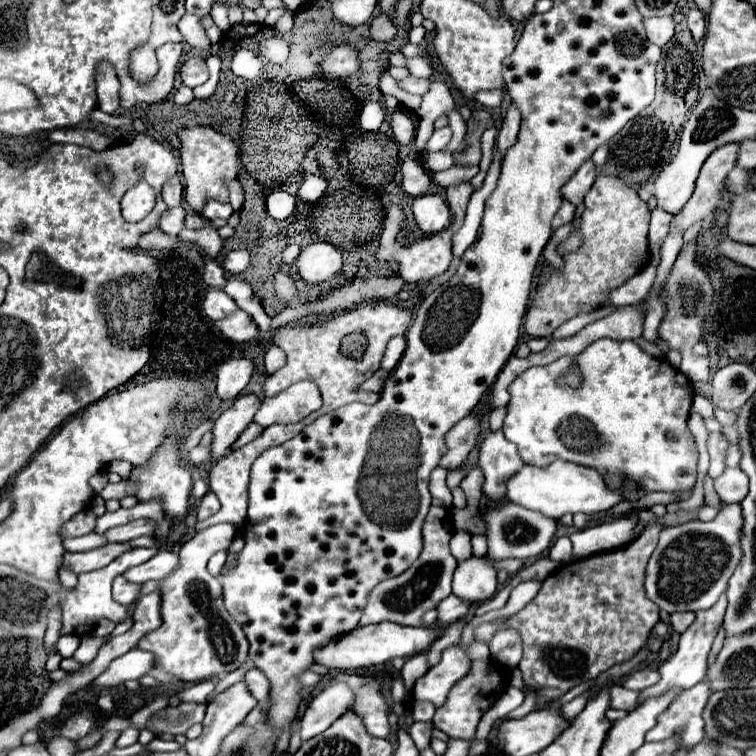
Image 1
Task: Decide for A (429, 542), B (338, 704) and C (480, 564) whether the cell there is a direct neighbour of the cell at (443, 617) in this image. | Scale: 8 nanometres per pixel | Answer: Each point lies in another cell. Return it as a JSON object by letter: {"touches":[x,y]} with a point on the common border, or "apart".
{"A":{"touches":[442,599]},"B":"apart","C":{"touches":[462,599]}}

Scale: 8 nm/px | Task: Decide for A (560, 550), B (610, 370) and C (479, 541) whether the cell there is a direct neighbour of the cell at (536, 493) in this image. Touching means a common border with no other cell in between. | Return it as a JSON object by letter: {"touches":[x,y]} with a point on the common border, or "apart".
{"A":"apart","B":{"touches":[591,467]},"C":"apart"}

